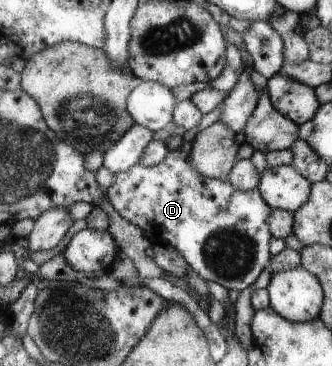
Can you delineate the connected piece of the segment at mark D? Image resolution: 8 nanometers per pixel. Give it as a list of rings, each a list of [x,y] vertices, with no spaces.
[[[179,149],[171,150],[159,165],[145,167],[137,164],[127,171],[115,173],[113,184],[105,191],[105,195],[123,219],[140,227],[152,243],[168,243],[176,249],[187,265],[205,282],[213,281],[223,285],[227,290],[243,291],[255,283],[263,269],[272,261],[269,252],[272,235],[268,219],[273,209],[265,203],[260,191],[257,191],[257,188],[239,191],[229,183],[228,177],[203,177]]]

